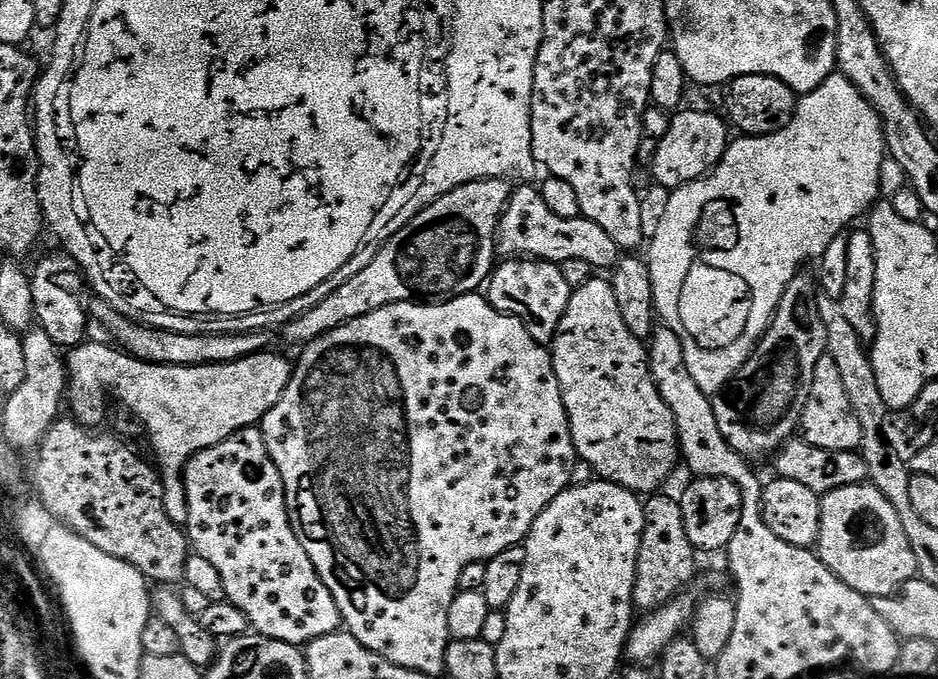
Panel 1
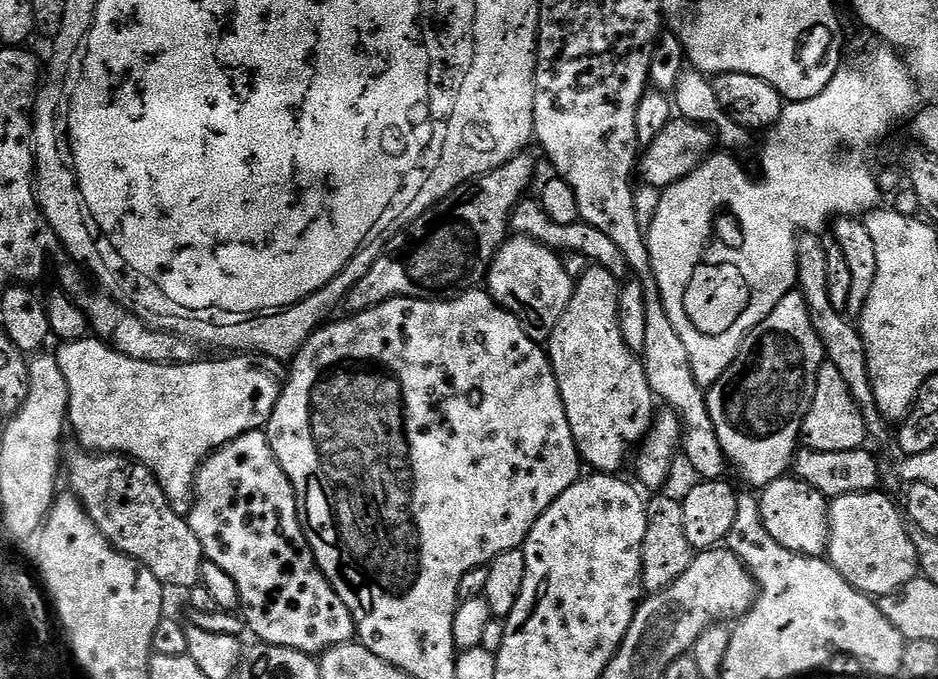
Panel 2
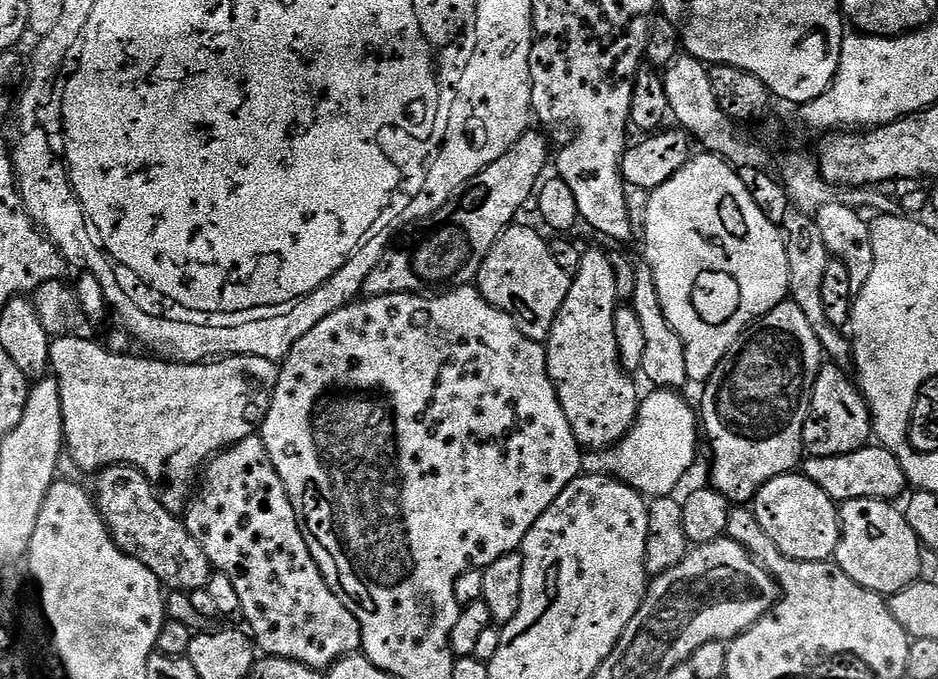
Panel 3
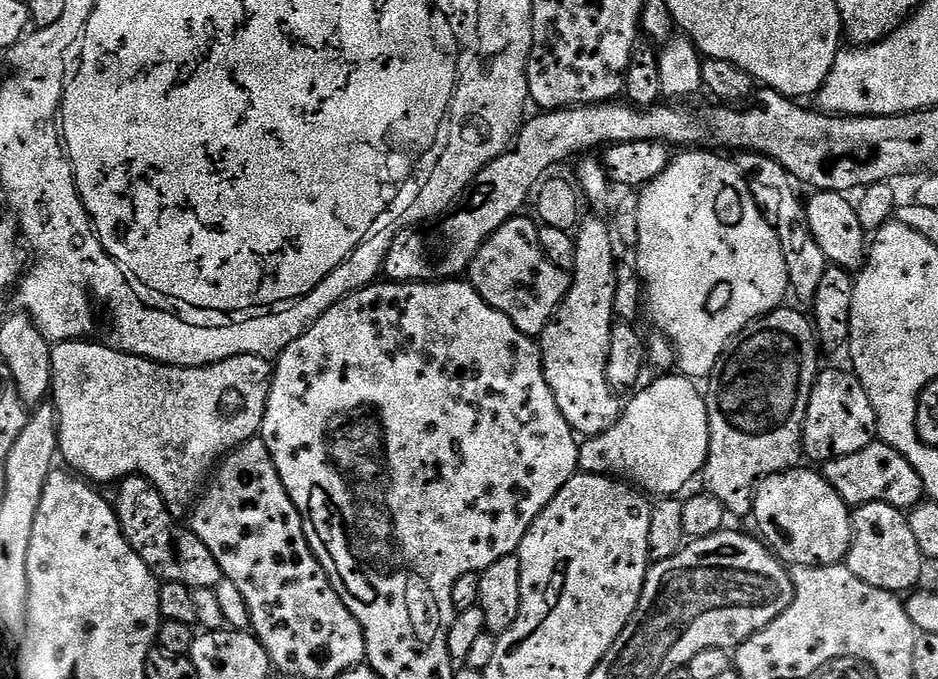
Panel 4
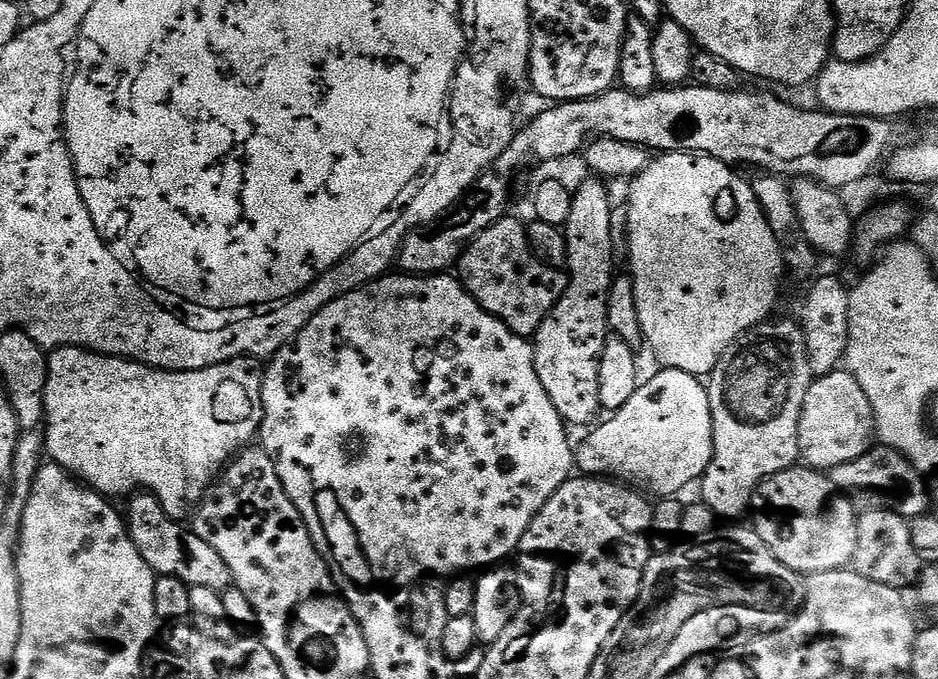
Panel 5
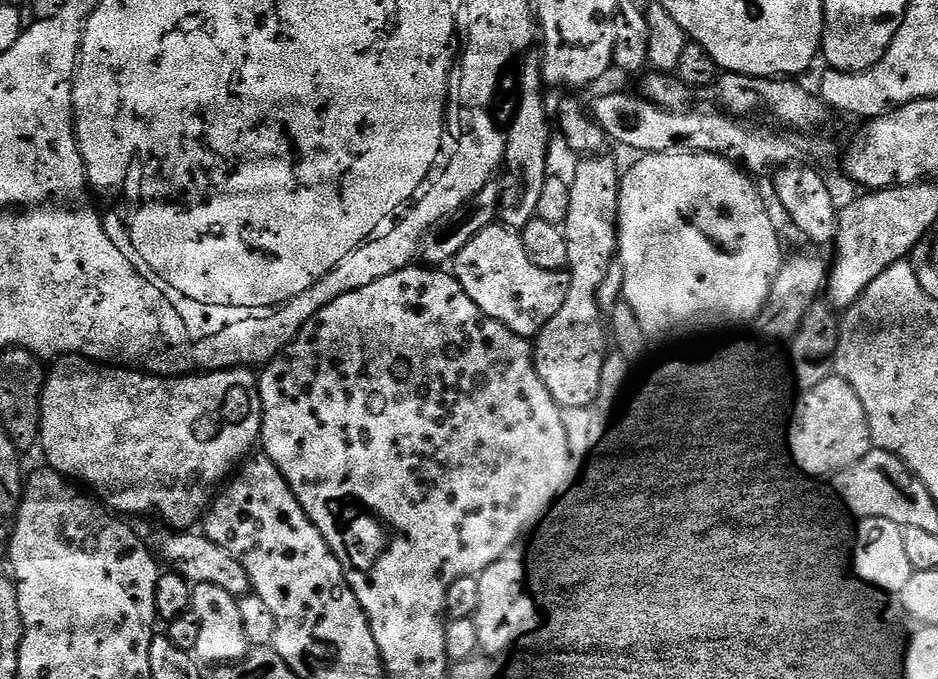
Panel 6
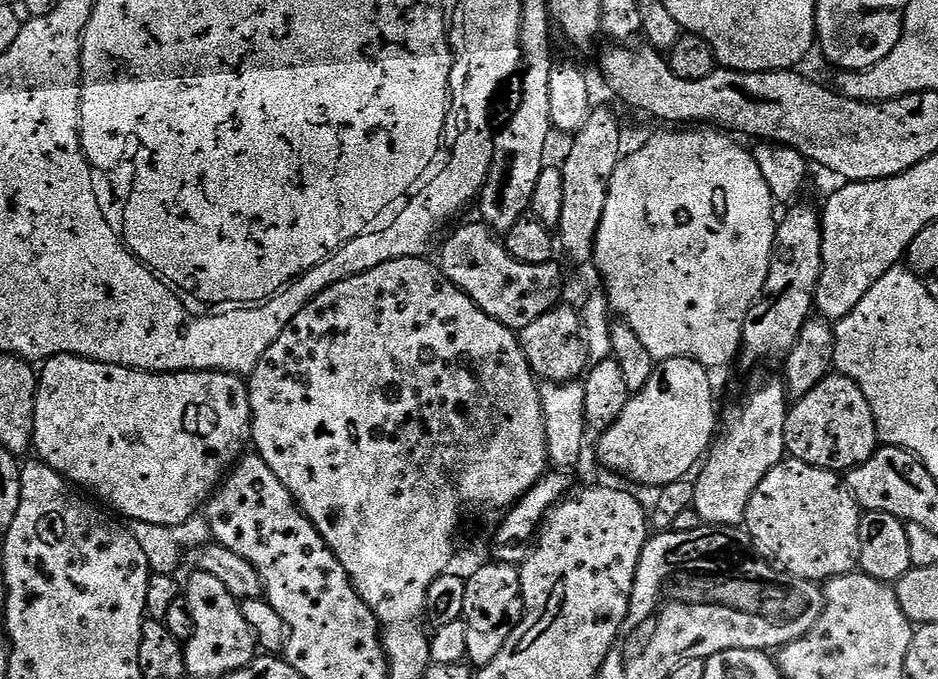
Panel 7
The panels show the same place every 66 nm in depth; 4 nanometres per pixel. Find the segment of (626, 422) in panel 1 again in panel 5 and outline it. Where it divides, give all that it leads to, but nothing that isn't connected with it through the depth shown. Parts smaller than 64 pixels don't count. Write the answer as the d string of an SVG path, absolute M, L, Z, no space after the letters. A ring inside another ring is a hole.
M591 179L575 189L570 218L564 228L564 236L568 239L568 289L540 324L532 350L538 382L542 382L542 390L550 394L554 410L558 410L568 426L588 424L596 415L601 415L598 370L604 343L610 335L608 295L614 279L610 218L614 201L608 197L609 185L603 179Z

